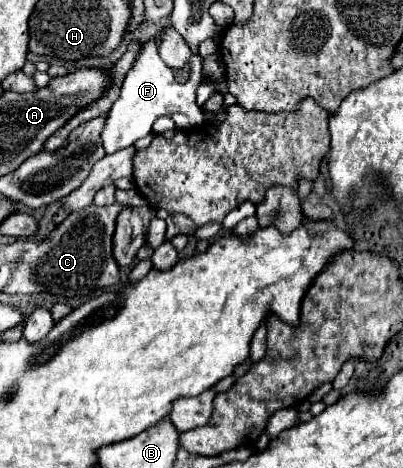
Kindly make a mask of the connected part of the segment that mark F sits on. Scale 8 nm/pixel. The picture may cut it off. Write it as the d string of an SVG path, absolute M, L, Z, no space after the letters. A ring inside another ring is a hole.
M163 29L141 43L141 51L131 71L127 73L127 79L123 81L119 97L113 103L113 107L123 107L123 109L109 109L107 113L107 121L101 131L101 145L105 153L115 153L119 149L133 145L137 139L145 137L151 131L151 125L163 115L171 117L177 123L177 129L183 129L183 131L203 125L203 111L197 107L196 103L196 91L199 87L203 58L199 55L192 55L189 61L191 77L185 85L179 85L173 77L173 69L167 67L159 55L161 33Z

